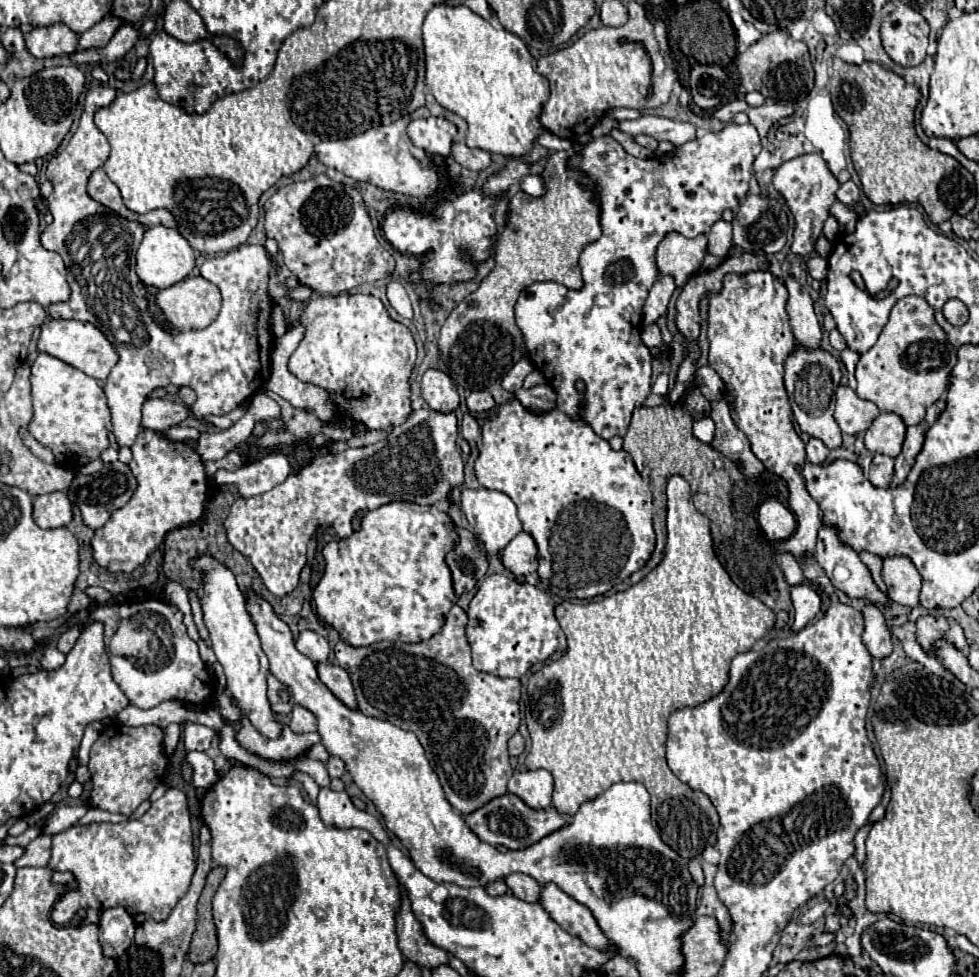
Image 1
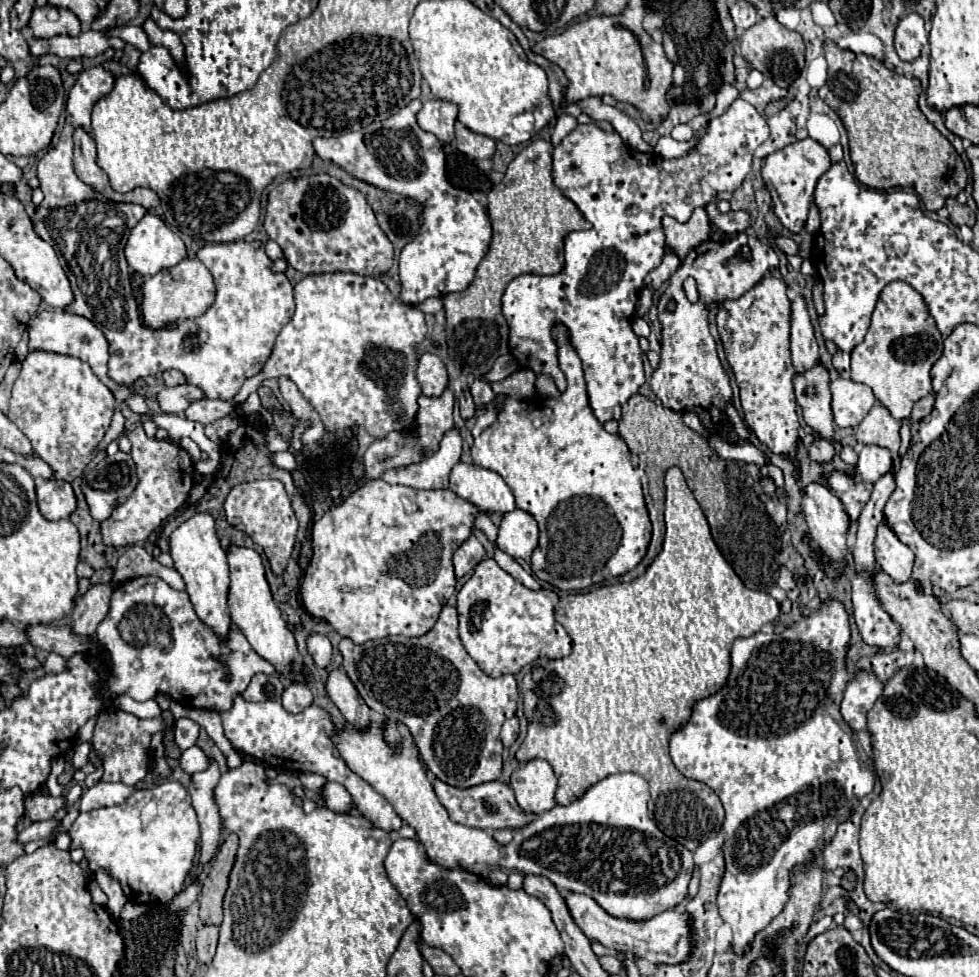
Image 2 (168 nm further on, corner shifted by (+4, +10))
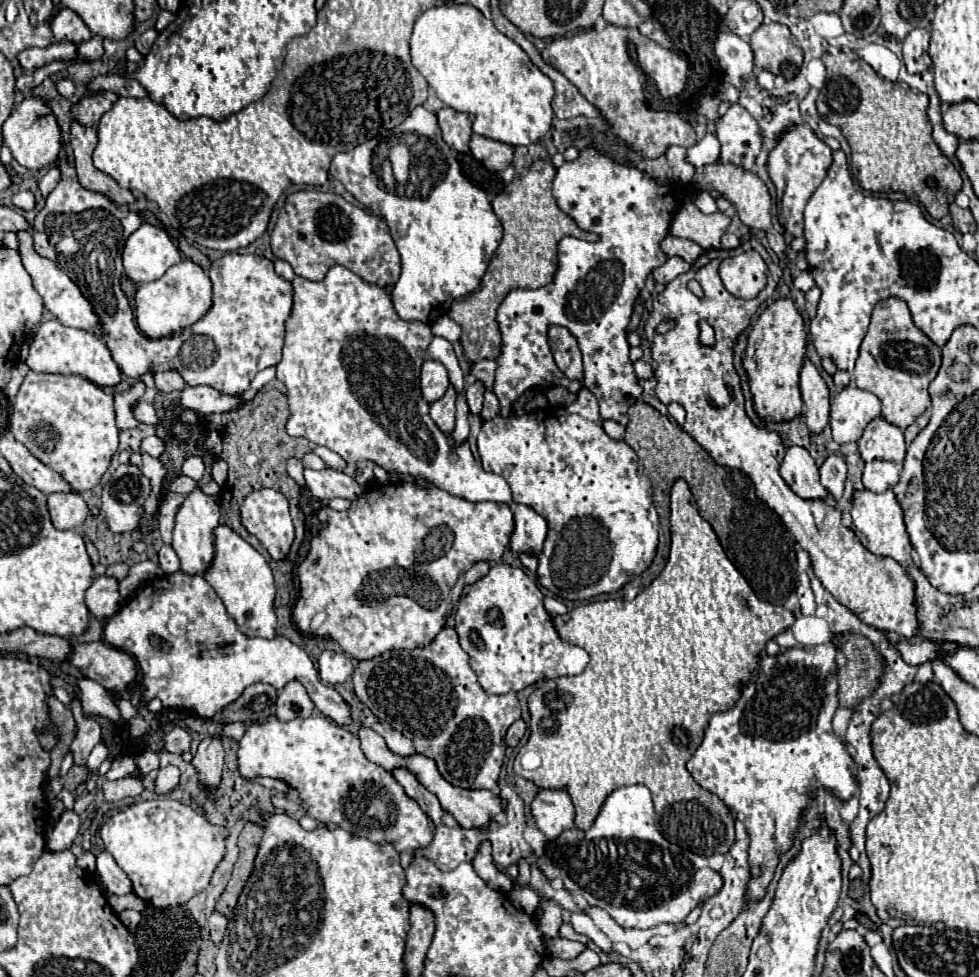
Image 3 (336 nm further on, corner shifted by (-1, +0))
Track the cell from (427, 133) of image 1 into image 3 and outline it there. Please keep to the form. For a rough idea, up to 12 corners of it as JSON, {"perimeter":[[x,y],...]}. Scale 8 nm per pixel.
{"perimeter":[[450,107],[440,109],[442,139],[466,153],[472,119]]}

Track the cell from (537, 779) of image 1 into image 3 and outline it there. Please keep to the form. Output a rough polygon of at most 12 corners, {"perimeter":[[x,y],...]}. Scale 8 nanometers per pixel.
{"perimeter":[[540,789],[530,811],[548,839],[574,827],[564,789]]}

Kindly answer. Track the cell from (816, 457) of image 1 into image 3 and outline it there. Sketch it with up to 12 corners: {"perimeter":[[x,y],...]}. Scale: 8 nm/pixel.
{"perimeter":[[840,455],[820,465],[820,483],[830,497],[842,497],[848,467]]}

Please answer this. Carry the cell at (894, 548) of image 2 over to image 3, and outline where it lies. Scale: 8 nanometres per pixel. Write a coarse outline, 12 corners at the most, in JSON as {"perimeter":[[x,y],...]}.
{"perimeter":[[892,489],[858,491],[852,531],[878,557],[912,563]]}

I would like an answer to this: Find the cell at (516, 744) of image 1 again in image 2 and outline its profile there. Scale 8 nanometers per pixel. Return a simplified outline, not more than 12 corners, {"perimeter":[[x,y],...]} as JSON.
{"perimeter":[[511,717],[501,727],[501,741],[511,747],[519,735],[519,719]]}

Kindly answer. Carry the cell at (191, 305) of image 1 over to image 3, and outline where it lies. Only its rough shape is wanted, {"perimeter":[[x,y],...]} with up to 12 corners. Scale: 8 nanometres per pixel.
{"perimeter":[[182,259],[138,287],[136,323],[152,339],[212,307],[206,271]]}

